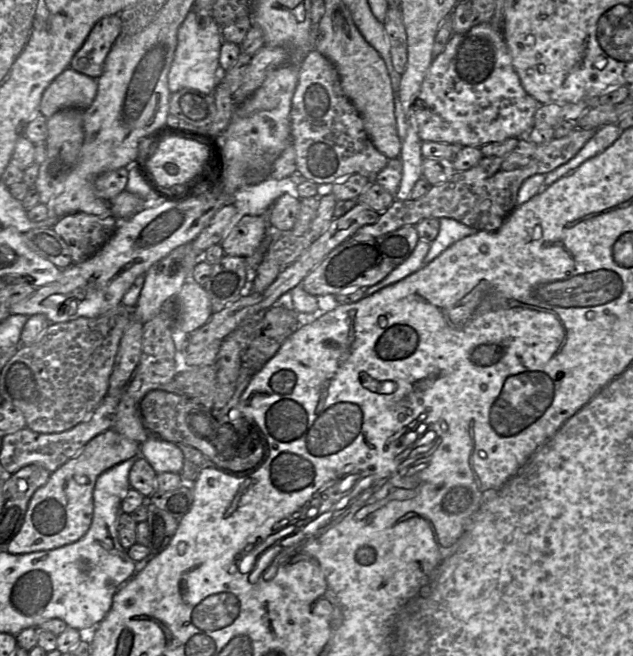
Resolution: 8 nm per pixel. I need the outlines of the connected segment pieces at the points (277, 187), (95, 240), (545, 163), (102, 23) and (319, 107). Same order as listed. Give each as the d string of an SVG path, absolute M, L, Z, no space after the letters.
M267 178L264 181L240 188L234 194L234 205L239 215L265 216L273 204L287 192L294 192L297 181Z
M73 213L61 217L52 229L68 246L72 264L79 264L96 254L118 225L119 221L113 216Z
M576 128L567 136L554 138L544 145L535 144L527 138L519 138L518 144L510 152L503 156L482 157L477 165L466 171L455 170L454 175L449 180L444 183L432 185L431 189L418 199L407 199L404 201L395 199L385 212L380 213L376 223L359 228L354 235L378 237L393 232L404 225L416 225L420 221L429 218L452 218L468 227L477 229L477 231L497 231L511 212L518 206L517 196L522 183L530 176L535 174L547 174L568 162L580 151L586 142L595 135L597 130L598 129L595 128Z
M119 14L99 20L73 56L70 68L97 80L102 75L105 60L121 33Z
M316 49L300 64L290 121L297 172L318 186L332 186L352 174L363 174L374 180L388 164L389 159L373 145L361 116L345 95L335 65Z

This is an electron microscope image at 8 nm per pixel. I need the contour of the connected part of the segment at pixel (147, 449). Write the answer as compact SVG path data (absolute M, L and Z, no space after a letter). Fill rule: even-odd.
M149 437L139 445L139 456L146 459L154 471L180 473L183 467L183 453L173 443Z

